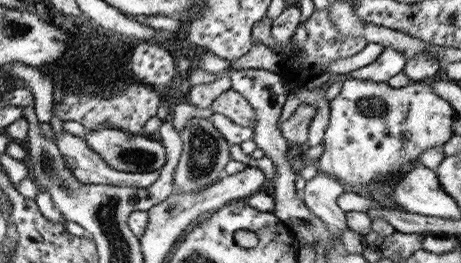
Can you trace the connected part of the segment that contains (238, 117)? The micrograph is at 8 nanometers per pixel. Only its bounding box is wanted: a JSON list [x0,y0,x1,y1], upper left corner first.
[209,90,256,127]

